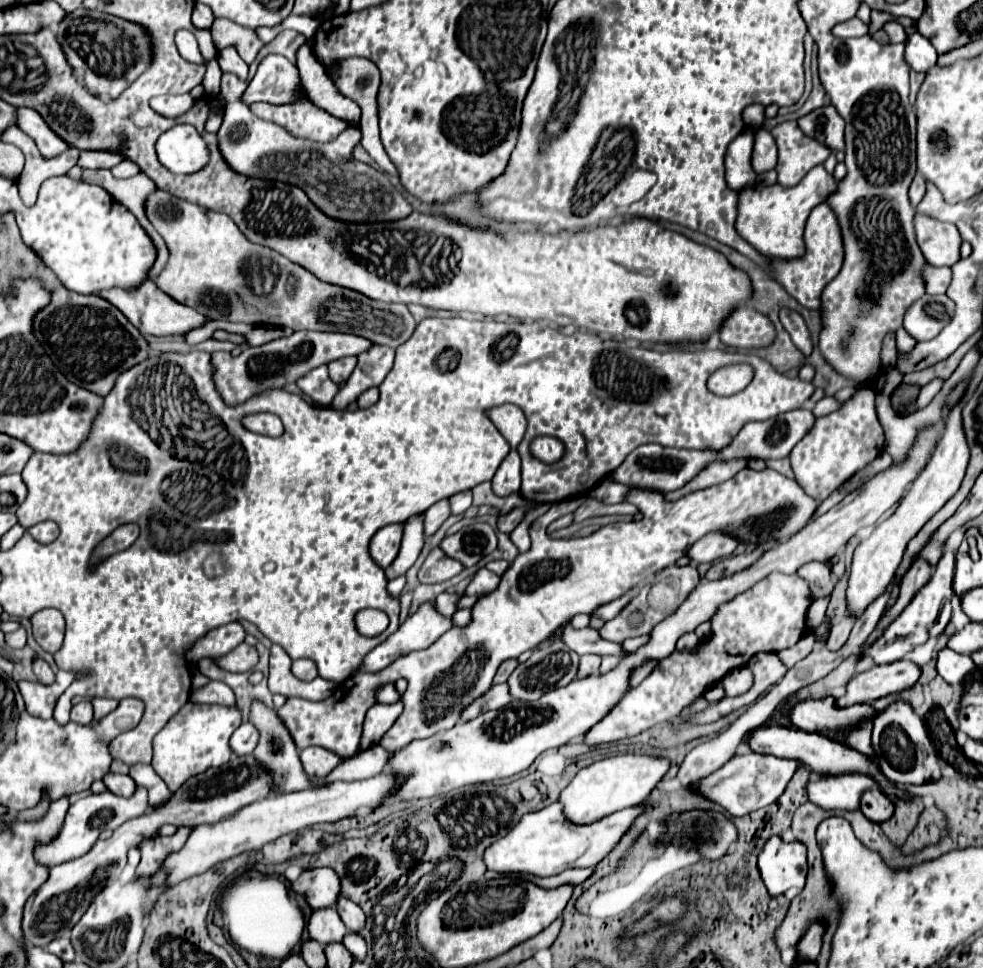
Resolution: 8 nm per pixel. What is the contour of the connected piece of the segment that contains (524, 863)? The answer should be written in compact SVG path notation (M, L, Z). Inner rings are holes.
M553 803L541 811L527 813L521 821L501 839L487 847L483 861L489 871L497 873L529 873L535 877L549 877L557 875L565 869L577 867L593 867L599 863L621 839L621 835L629 829L633 819L641 813L643 805L617 811L607 815L591 825L573 825L563 817L561 805Z

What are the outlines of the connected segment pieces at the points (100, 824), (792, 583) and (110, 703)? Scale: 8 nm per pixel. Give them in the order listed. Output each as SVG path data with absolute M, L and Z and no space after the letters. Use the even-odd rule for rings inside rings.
M137 787L135 795L129 797L129 799L117 797L111 791L79 799L77 803L73 803L69 807L61 831L49 843L39 843L39 847L35 849L35 859L37 859L37 863L41 863L45 867L53 867L53 865L77 859L77 857L85 855L93 847L93 843L97 841L99 833L105 827L117 829L121 823L125 823L125 821L129 821L133 817L139 817L145 811L147 811L147 789L143 789L143 787Z
M767 575L755 587L725 603L713 615L713 633L705 643L693 651L673 651L661 659L653 673L641 681L641 685L629 689L617 707L613 707L605 719L601 719L591 727L589 733L585 733L583 743L587 747L595 747L601 743L633 737L653 725L673 721L689 703L699 699L711 683L717 683L731 669L743 667L755 653L777 653L795 645L805 633L805 615L811 603L813 593L807 581L803 581L799 575Z
M93 699L91 703L93 703L94 720L100 720L117 707L117 701L113 699Z

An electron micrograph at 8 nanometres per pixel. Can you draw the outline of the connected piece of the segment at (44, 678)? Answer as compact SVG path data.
M35 659L35 663L33 663L33 671L35 671L39 683L43 683L43 685L53 683L53 679L55 679L55 673L53 673L51 667L47 665L47 661L43 661L43 659Z

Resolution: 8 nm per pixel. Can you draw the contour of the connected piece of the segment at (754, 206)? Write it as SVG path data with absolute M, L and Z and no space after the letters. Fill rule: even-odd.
M823 165L813 167L799 185L795 187L781 187L781 185L769 185L769 187L749 187L741 191L739 201L739 215L737 215L737 231L739 235L749 241L757 251L769 257L781 257L781 259L793 259L805 253L803 243L803 227L811 213L811 209L817 203L823 203L829 195L835 191L835 179L825 171Z

